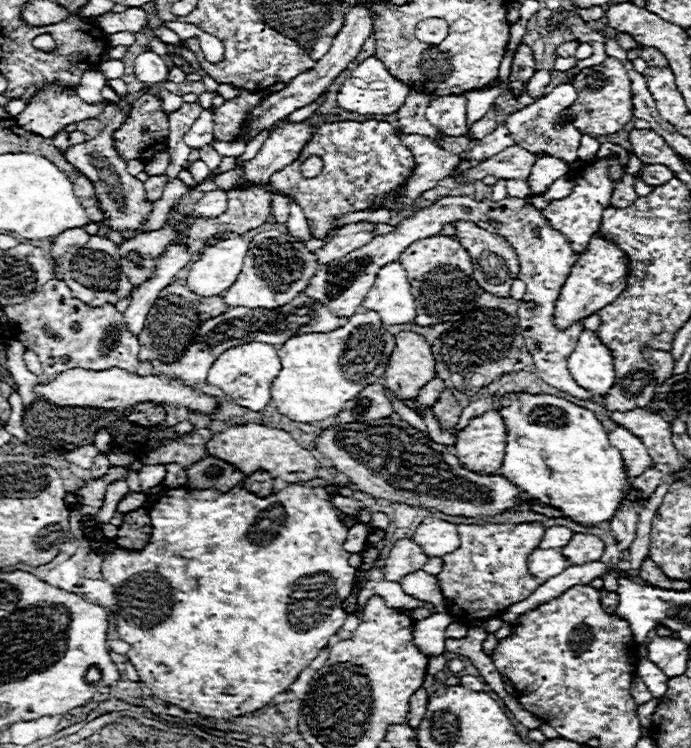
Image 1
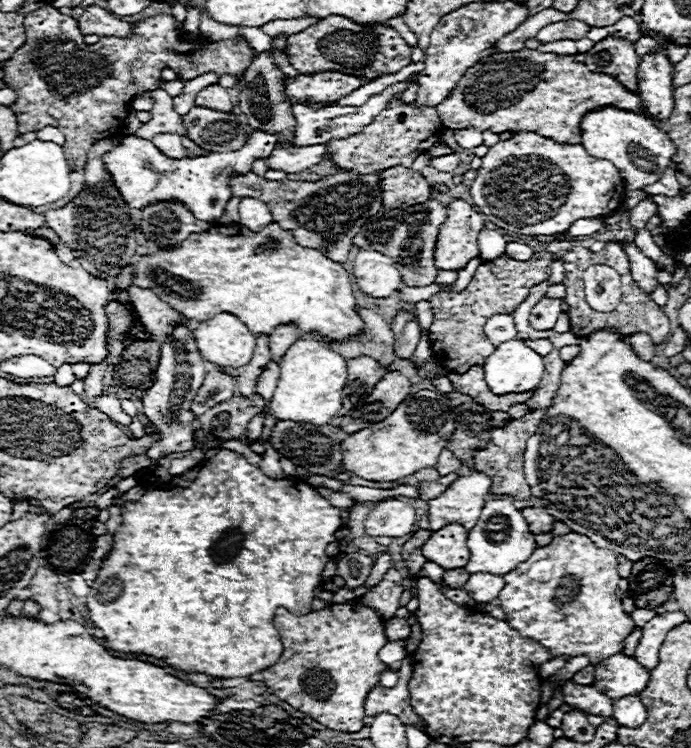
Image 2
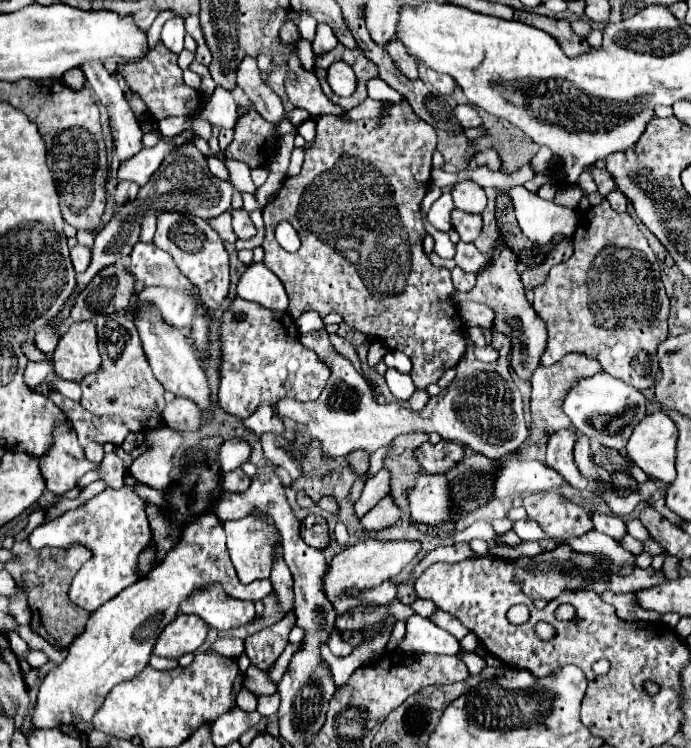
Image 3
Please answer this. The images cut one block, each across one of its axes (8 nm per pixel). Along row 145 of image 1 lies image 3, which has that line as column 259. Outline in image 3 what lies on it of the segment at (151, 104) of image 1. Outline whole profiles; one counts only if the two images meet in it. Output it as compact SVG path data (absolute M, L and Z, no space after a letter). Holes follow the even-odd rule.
M254 108L244 112L234 128L234 140L228 146L228 154L244 160L250 168L258 168L266 162L278 144L276 124L266 122Z

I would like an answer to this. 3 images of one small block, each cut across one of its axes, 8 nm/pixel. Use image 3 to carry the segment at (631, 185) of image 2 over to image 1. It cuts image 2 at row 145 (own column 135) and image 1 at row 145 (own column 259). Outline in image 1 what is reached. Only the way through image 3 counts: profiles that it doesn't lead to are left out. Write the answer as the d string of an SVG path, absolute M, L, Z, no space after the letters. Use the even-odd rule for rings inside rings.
M584 134L578 154L580 154L580 158L582 158L582 160L590 160L590 158L596 154L596 150L598 150L598 148L600 148L600 142L598 142L596 138L592 138L592 136Z

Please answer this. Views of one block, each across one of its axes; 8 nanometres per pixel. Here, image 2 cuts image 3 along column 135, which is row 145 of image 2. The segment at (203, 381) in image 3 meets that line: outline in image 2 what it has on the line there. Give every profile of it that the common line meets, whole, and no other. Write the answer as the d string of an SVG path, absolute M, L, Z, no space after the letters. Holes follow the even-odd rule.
M324 144L316 146L286 146L286 148L276 148L268 158L264 158L266 166L270 170L282 170L286 174L302 172L306 168L312 168L318 164L324 156Z

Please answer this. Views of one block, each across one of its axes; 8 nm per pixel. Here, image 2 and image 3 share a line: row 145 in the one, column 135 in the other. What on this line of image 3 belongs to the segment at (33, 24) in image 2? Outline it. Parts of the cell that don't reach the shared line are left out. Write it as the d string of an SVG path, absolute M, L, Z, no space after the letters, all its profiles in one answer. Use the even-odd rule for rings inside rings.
M158 42L156 48L148 54L148 58L140 60L138 64L118 66L118 74L126 80L130 90L142 98L142 102L148 108L150 118L156 122L160 122L162 118L168 118L168 116L188 116L190 118L202 104L200 92L194 88L188 88L184 84L182 70L178 68L176 60L178 60L178 56L174 52L170 52L162 42Z

